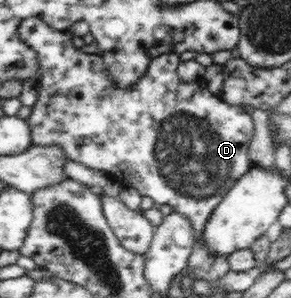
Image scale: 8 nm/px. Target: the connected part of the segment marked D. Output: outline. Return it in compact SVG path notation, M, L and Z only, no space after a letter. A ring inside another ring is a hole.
M33 16L23 19L17 32L23 43L37 54L39 62L38 101L27 119L32 144L59 146L73 162L97 171L109 171L123 181L127 181L127 173L141 173L143 185L131 185L139 195L150 197L155 205L169 205L172 211L191 220L196 236L188 259L191 277L212 282L227 275L231 270L228 258L209 252L202 236L211 213L223 201L225 193L253 168L248 153L254 135L251 115L239 107L225 104L219 96L209 91L203 78L198 82L181 82L177 76L177 66L181 61L177 53L163 53L151 59L145 77L141 77L134 87L123 89L117 88L110 79L102 56L81 52L79 42L68 31L55 30L39 16Z

